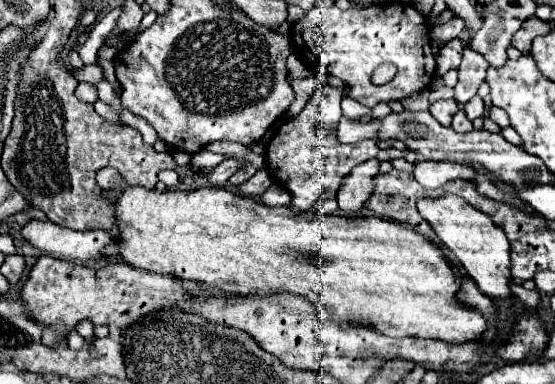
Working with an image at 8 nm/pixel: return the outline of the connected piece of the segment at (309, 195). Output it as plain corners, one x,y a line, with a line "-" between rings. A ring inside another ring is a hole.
322,83
318,91
308,99
302,113
286,121
278,133
272,137
272,141
266,147
266,165
270,173
276,177
276,181
288,189
292,195
292,205
296,209
312,209
318,201
334,197
334,193
340,187
340,177
346,177
352,167
376,157
378,153
378,141
366,139
356,145
342,145
336,139
336,133
330,133
328,137
322,137
316,133
318,123
326,123
330,127
336,127
342,117
341,101
343,93
340,89
332,87
330,83

